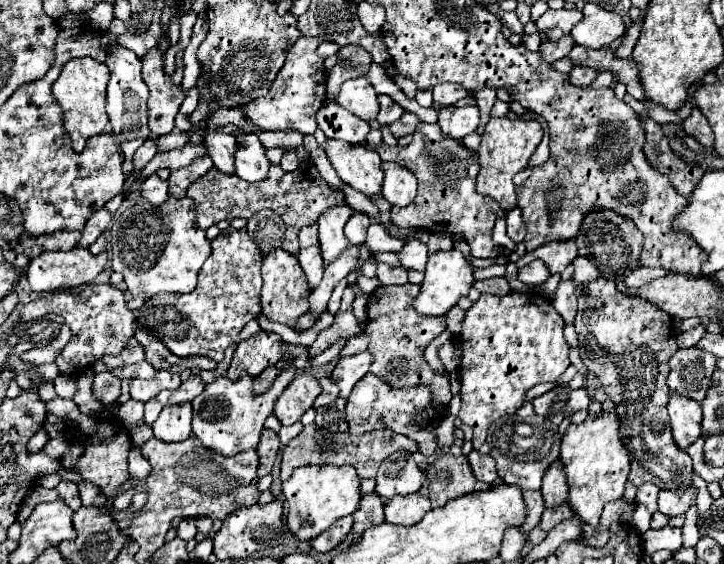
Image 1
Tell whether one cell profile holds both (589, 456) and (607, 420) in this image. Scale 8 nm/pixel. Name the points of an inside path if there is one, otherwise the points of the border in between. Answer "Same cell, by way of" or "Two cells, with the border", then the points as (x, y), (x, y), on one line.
Same cell, by way of (597, 438)

